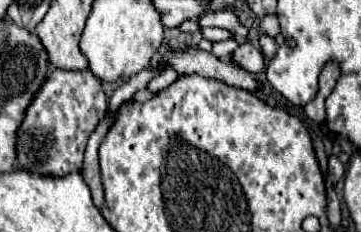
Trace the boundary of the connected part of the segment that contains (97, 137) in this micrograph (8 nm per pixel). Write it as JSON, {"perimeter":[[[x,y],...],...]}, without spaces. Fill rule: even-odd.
{"perimeter":[[[106,116],[102,118],[100,126],[92,132],[88,146],[86,146],[86,154],[84,154],[84,168],[82,168],[82,178],[88,184],[94,204],[96,208],[102,206],[104,202],[104,190],[102,190],[102,182],[100,182],[100,168],[98,168],[98,146],[106,134],[106,130],[110,128],[110,124],[114,122],[114,116]]]}

